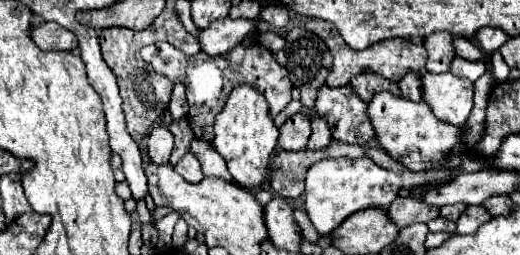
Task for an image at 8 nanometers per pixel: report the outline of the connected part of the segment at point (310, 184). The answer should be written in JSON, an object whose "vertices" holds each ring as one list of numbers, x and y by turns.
{"vertices":[[449,155,445,163,431,171,421,173,391,173,379,165,375,165,371,159,323,159,307,171,305,179,305,211,313,223,313,227,319,231,319,235,329,235,333,229,337,229,349,215,353,215,359,209,367,207,387,207,397,197,397,191,401,187,421,187,427,183,443,183,451,179,451,169,457,167,461,159]]}

